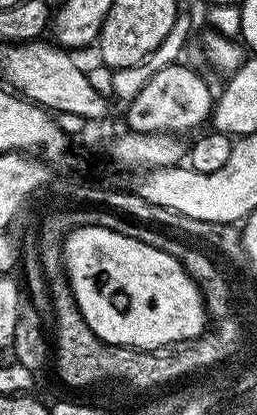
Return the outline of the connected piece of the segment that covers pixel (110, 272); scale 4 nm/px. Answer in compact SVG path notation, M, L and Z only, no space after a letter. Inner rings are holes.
M80 226L77 229L71 229L65 234L62 242L62 268L65 272L65 278L71 287L71 293L75 297L75 303L78 305L80 315L92 327L92 331L102 341L107 341L109 345L122 345L135 351L162 351L165 345L174 345L191 341L201 336L208 329L208 310L206 302L202 296L202 290L188 275L188 271L168 251L156 251L156 247L148 247L148 243L140 243L140 239L132 239L128 235L120 235L116 231L109 230L102 226Z

